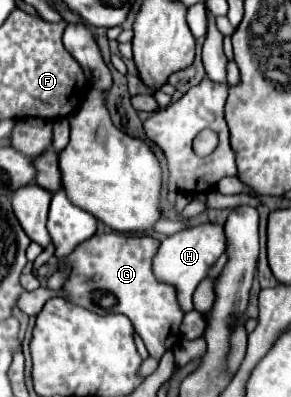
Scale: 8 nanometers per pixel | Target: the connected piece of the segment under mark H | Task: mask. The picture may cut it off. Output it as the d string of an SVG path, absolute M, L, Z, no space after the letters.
M206 222L206 224L192 226L192 228L184 228L172 236L168 236L160 244L160 250L156 254L156 280L164 282L164 284L172 284L176 288L176 296L178 296L178 304L180 304L182 312L192 310L192 294L194 294L196 286L200 284L200 280L206 278L212 264L226 250L224 242L226 242L224 226L216 224L216 222Z

